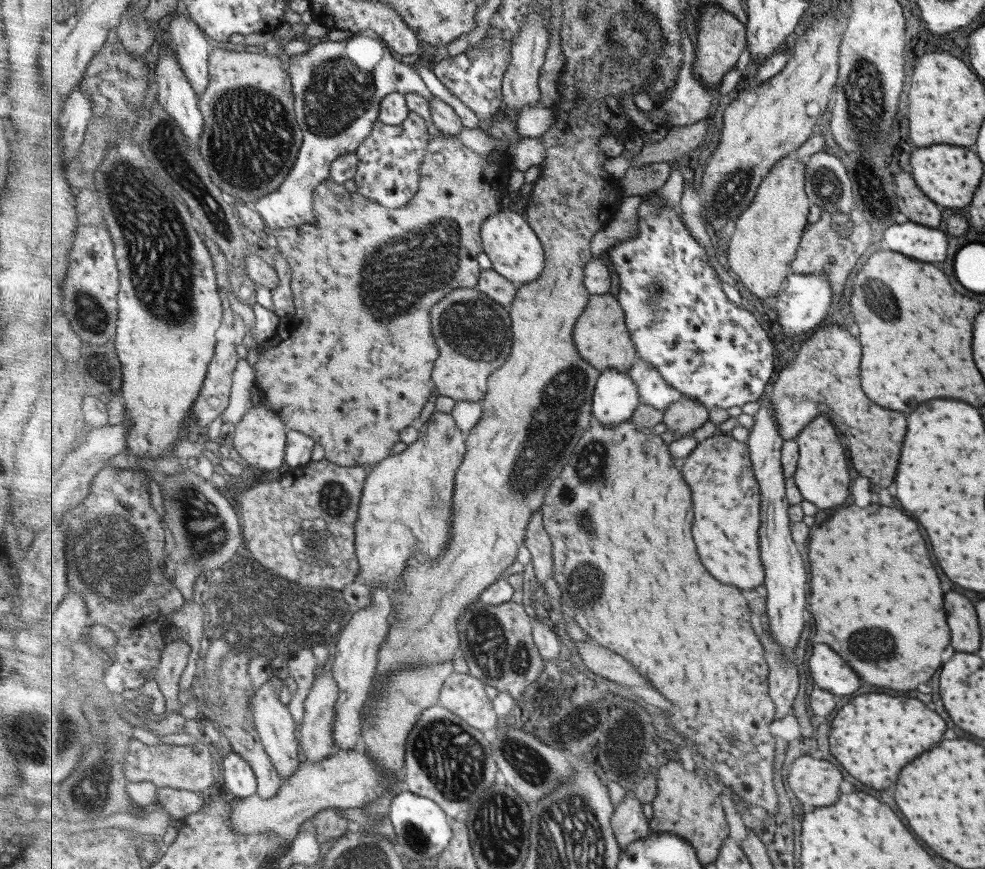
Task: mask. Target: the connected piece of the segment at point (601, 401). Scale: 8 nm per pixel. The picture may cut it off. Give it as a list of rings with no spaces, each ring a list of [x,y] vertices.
[[[604,370],[594,392],[593,417],[606,425],[620,425],[633,418],[640,398],[639,385],[628,371]]]

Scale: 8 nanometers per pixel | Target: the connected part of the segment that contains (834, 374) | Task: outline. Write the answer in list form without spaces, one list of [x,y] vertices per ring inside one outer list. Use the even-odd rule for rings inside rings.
[[[831,324],[831,326],[826,325],[822,329],[816,329],[816,332],[811,334],[808,339],[801,345],[803,348],[799,349],[797,354],[792,354],[791,359],[793,360],[788,362],[786,366],[779,372],[779,377],[774,383],[769,392],[769,400],[773,403],[773,408],[781,429],[781,434],[785,441],[796,439],[801,431],[815,418],[816,416],[825,414],[833,414],[833,418],[835,420],[839,420],[845,428],[843,428],[843,436],[849,439],[849,458],[853,461],[853,468],[861,474],[861,476],[865,476],[865,478],[869,478],[869,482],[871,484],[877,484],[877,486],[883,486],[883,488],[887,488],[891,482],[893,482],[893,474],[895,474],[895,466],[897,466],[897,456],[899,456],[899,448],[901,448],[901,440],[903,440],[903,434],[905,434],[905,418],[903,418],[903,414],[901,412],[891,412],[891,410],[883,410],[881,406],[877,406],[877,404],[873,404],[871,400],[867,400],[865,396],[863,396],[863,392],[861,392],[861,388],[859,388],[859,356],[861,356],[861,346],[859,346],[859,342],[847,332],[847,330],[843,330],[841,326],[837,326],[837,324]]]

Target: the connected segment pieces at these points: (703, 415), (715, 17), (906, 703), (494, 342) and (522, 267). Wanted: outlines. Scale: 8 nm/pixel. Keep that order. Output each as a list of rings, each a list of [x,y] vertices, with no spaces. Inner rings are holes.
[[[695,399],[674,402],[667,408],[664,424],[674,431],[676,440],[688,436],[709,421],[708,408]]]
[[[695,2],[699,6],[699,16],[696,18],[694,27],[697,30],[696,34],[696,50],[694,58],[691,65],[691,74],[705,87],[717,88],[721,84],[721,80],[725,78],[727,72],[735,69],[737,62],[739,62],[739,56],[741,52],[745,50],[745,46],[748,44],[746,38],[746,24],[741,22],[734,14],[731,14],[727,11],[724,11],[715,3],[702,3],[701,5],[698,2]]]
[[[865,694],[843,704],[829,730],[829,752],[861,784],[887,788],[897,780],[899,770],[929,750],[945,732],[943,720],[915,698],[893,698],[885,694]]]
[[[478,288],[457,289],[433,306],[432,315],[433,334],[437,334],[437,344],[440,346],[440,357],[436,360],[432,379],[436,382],[439,394],[449,396],[456,402],[482,401],[488,393],[490,377],[509,360],[512,353],[515,342],[510,309],[503,307],[487,294],[483,294]]]
[[[503,208],[488,218],[481,230],[484,252],[492,260],[493,269],[514,283],[528,285],[536,281],[546,267],[546,252],[536,231],[529,225],[527,218],[511,208]]]

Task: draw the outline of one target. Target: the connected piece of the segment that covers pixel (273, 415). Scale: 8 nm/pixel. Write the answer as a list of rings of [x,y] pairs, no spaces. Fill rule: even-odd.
[[[260,404],[253,406],[241,422],[235,424],[233,446],[248,464],[262,470],[277,470],[286,462],[288,431],[286,424],[276,411]]]

